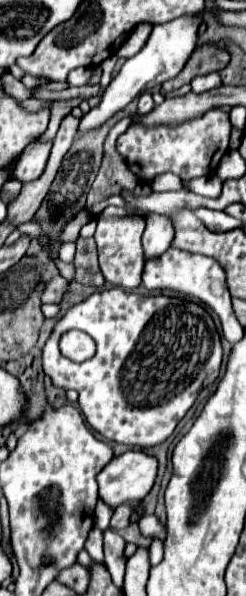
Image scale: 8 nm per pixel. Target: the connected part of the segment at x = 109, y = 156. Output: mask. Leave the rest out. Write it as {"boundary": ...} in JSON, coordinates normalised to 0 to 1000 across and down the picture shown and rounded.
{"boundary":[[[504,196],[447,216],[423,237],[423,263],[415,263],[407,287],[358,324],[358,341],[398,341],[447,327],[488,327],[496,317],[537,320],[561,310],[561,297],[512,280],[512,270],[472,253],[472,233],[520,216],[528,206],[537,196]]]}

